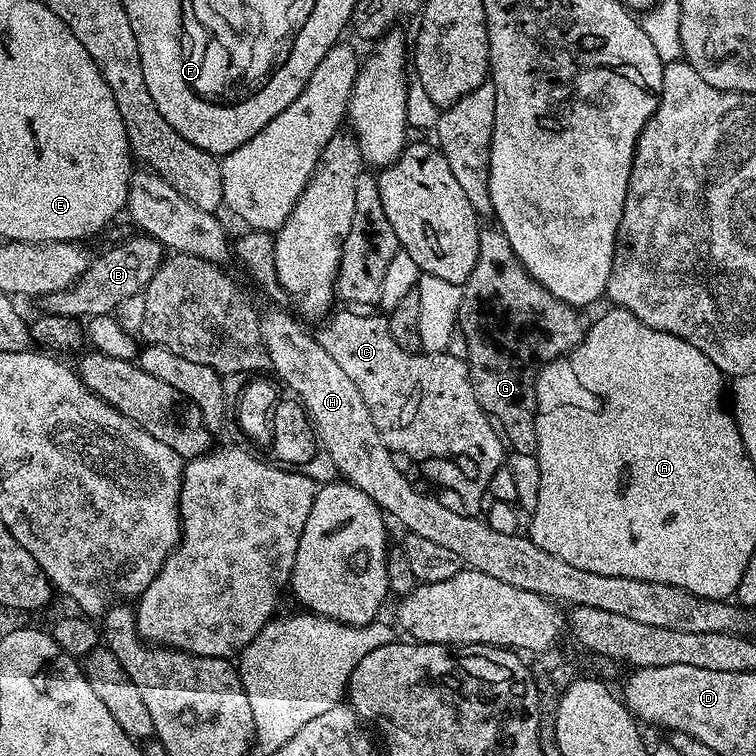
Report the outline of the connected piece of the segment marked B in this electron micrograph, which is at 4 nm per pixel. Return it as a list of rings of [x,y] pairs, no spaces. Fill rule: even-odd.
[[[136,234],[133,240],[124,240],[113,248],[97,255],[86,271],[72,283],[71,288],[58,290],[43,297],[43,311],[49,316],[107,316],[115,313],[125,298],[134,298],[134,294],[144,291],[144,287],[154,278],[158,266],[164,261],[166,249],[153,236]]]

